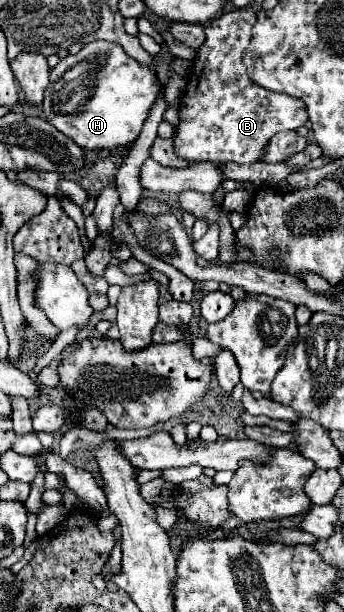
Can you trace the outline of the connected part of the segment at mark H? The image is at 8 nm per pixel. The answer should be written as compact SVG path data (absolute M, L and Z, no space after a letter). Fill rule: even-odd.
M95 41L51 69L43 113L51 125L83 149L115 149L139 137L159 95L161 83L155 69L129 57L117 43Z

